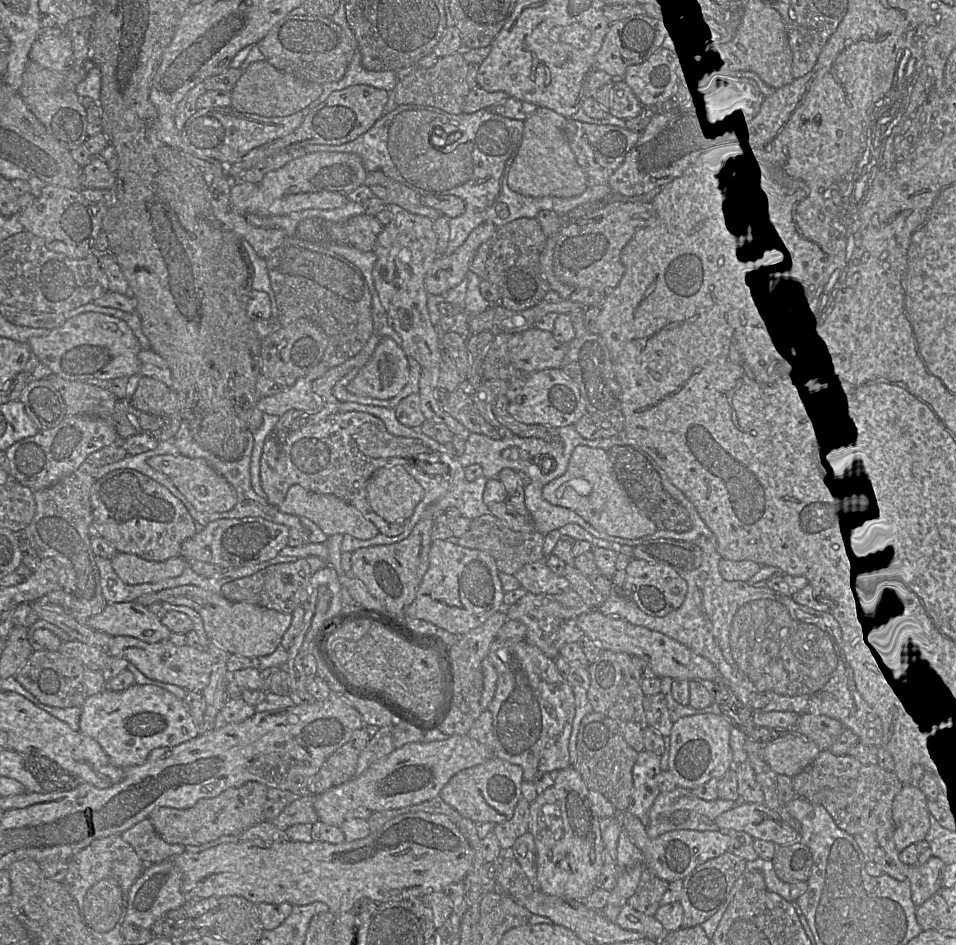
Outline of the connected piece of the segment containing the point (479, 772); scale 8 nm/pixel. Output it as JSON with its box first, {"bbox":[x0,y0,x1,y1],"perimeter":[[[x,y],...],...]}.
{"bbox":[439,757,523,822],"perimeter":[[[494,757],[482,764],[456,773],[440,790],[439,797],[463,817],[475,822],[505,822],[512,818],[515,806],[522,797],[523,770],[501,758]]]}

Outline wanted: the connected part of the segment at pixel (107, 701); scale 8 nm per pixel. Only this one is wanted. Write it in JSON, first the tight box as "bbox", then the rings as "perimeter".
{"bbox":[79,683,200,768],"perimeter":[[[135,683],[124,691],[103,690],[87,696],[81,710],[79,732],[97,741],[119,768],[142,765],[152,750],[174,747],[200,734],[184,702],[154,685]]]}

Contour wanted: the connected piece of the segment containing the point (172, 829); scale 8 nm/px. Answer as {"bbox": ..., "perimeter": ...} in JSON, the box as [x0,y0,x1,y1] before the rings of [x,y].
{"bbox":[149,781,268,845],"perimeter":[[[248,781],[240,787],[229,788],[216,797],[204,798],[187,809],[160,807],[154,809],[149,819],[156,833],[169,844],[200,845],[224,835],[238,835],[251,826],[261,823],[263,805],[268,800],[268,787]]]}

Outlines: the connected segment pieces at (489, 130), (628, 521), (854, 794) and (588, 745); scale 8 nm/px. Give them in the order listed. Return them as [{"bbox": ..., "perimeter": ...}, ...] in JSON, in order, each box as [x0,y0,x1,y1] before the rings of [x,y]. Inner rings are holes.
[{"bbox":[305,104,661,255],"perimeter":[[[404,104],[398,105],[393,111],[384,113],[375,123],[374,125],[364,134],[359,136],[353,141],[341,144],[341,145],[325,145],[325,144],[316,144],[316,145],[308,145],[305,147],[307,153],[312,152],[347,152],[357,154],[364,164],[365,170],[367,172],[380,171],[383,172],[386,176],[392,178],[393,180],[411,188],[416,191],[421,196],[426,195],[455,195],[461,198],[465,203],[465,212],[457,217],[449,219],[450,226],[450,237],[449,243],[445,250],[445,252],[441,255],[450,255],[454,253],[459,246],[461,246],[469,234],[476,229],[479,225],[486,221],[491,221],[497,228],[502,227],[503,225],[516,220],[518,218],[537,218],[537,215],[542,210],[552,210],[555,211],[559,216],[564,217],[570,211],[575,209],[576,207],[585,204],[585,203],[606,203],[607,201],[623,201],[623,202],[652,202],[652,200],[660,193],[661,188],[655,188],[647,194],[642,194],[639,196],[625,197],[620,194],[614,193],[608,184],[606,185],[596,185],[588,187],[582,194],[572,198],[559,198],[554,196],[545,196],[545,197],[531,197],[519,194],[510,189],[507,181],[508,172],[511,166],[511,163],[518,152],[518,148],[522,141],[522,136],[524,132],[524,121],[509,119],[493,113],[490,109],[481,109],[471,114],[449,114],[442,109],[428,106],[428,105],[417,105],[417,104]]]},{"bbox":[542,446,658,539],"perimeter":[[[576,446],[566,472],[546,484],[542,495],[552,505],[574,511],[593,528],[611,536],[638,539],[658,530],[655,523],[637,508],[618,481],[607,452],[602,448]]]},{"bbox":[793,749,904,859],"perimeter":[[[824,749],[802,772],[793,776],[793,784],[797,796],[830,788],[831,801],[824,801],[822,805],[838,827],[852,836],[863,832],[872,833],[879,846],[892,859],[900,859],[901,851],[894,840],[892,806],[895,797],[904,786],[904,781],[895,769],[885,768],[880,763],[863,763],[848,753],[837,755],[829,749]]]},{"bbox":[570,711,638,812],"perimeter":[[[593,711],[581,720],[576,741],[576,761],[570,767],[580,773],[589,790],[599,792],[617,810],[625,812],[631,803],[633,789],[632,769],[637,756],[638,752],[627,744],[618,724],[611,718]]]}]

